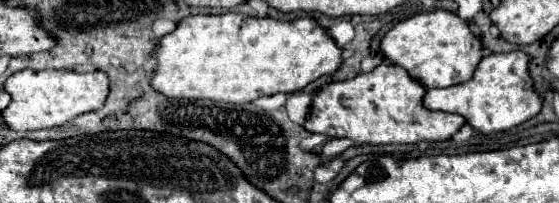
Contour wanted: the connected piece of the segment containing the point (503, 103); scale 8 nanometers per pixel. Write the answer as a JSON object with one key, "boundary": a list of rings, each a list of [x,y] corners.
{"boundary":[[[523,51],[485,55],[469,81],[445,89],[429,89],[423,97],[423,105],[431,111],[457,113],[465,117],[467,125],[485,135],[495,131],[507,131],[515,125],[529,121],[541,109],[541,97],[533,91],[527,63],[529,57]]]}

